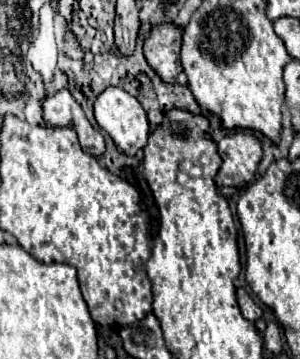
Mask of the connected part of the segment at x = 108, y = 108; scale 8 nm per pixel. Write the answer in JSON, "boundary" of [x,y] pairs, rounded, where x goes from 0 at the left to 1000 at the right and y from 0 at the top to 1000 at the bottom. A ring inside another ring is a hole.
{"boundary":[[[360,242],[347,259],[333,259],[313,287],[313,320],[333,359],[373,382],[413,432],[447,437],[487,409],[500,370],[487,309],[453,270],[427,265],[413,248]]]}

